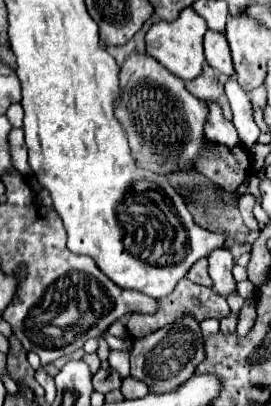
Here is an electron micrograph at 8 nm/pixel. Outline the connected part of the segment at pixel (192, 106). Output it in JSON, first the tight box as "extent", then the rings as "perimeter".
{"extent":[114,52,218,176],"perimeter":[[[132,52],[124,60],[120,68],[120,96],[116,100],[114,114],[126,132],[134,162],[160,176],[196,170],[196,162],[202,154],[208,148],[218,146],[204,134],[208,106],[186,90],[184,80],[174,76],[148,54]]]}

